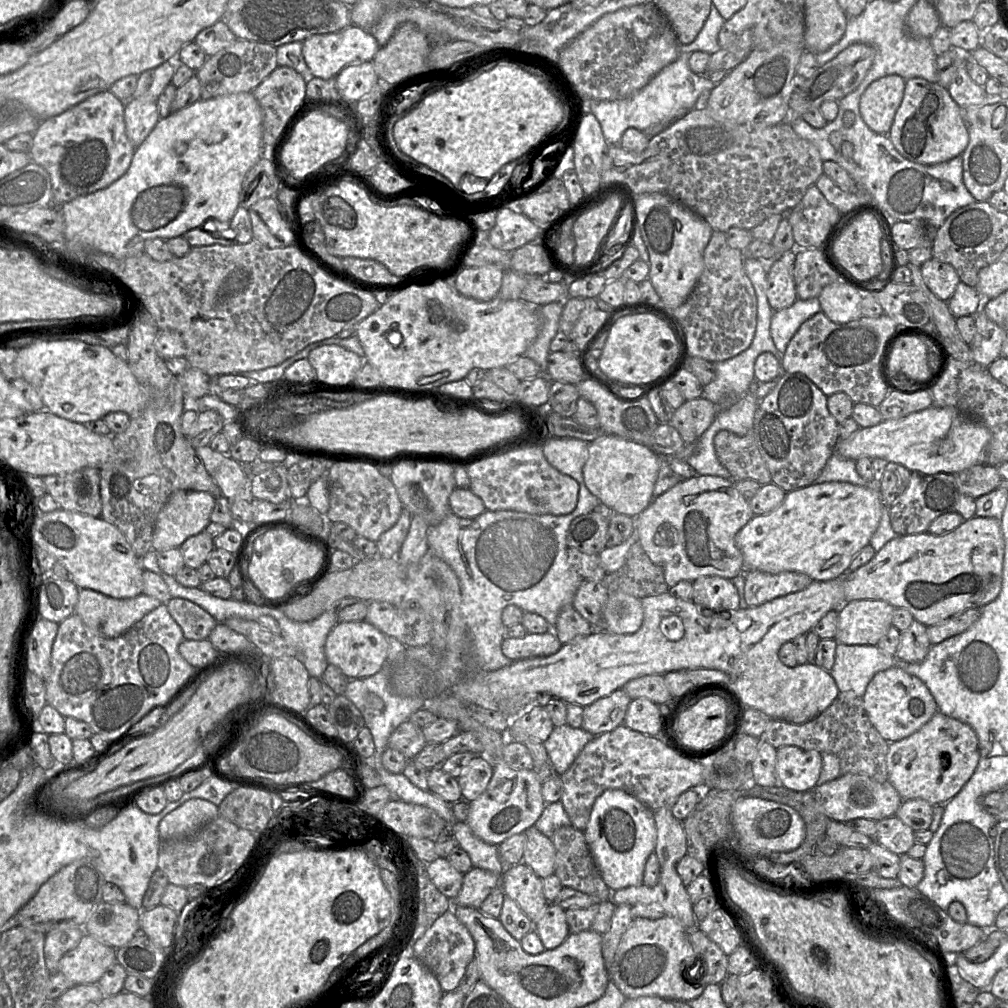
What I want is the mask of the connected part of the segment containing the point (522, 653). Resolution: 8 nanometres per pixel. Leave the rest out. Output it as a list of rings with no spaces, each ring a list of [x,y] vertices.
[[[553,630],[542,634],[527,633],[523,638],[508,638],[502,642],[504,655],[512,661],[555,654],[562,647]]]

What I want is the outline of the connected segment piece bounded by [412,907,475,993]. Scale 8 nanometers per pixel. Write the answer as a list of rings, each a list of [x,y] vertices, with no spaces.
[[[452,907],[415,942],[412,955],[435,975],[444,993],[450,992],[458,987],[468,964],[474,959],[475,942],[469,930],[454,914]]]

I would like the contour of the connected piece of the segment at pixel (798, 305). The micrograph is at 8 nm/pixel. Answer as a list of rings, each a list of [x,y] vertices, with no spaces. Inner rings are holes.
[[[816,297],[808,300],[798,298],[791,306],[773,312],[770,333],[780,354],[785,353],[789,341],[798,328],[820,311],[821,306]]]

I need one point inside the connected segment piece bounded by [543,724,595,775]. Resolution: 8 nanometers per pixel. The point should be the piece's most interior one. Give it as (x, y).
(563, 745)

